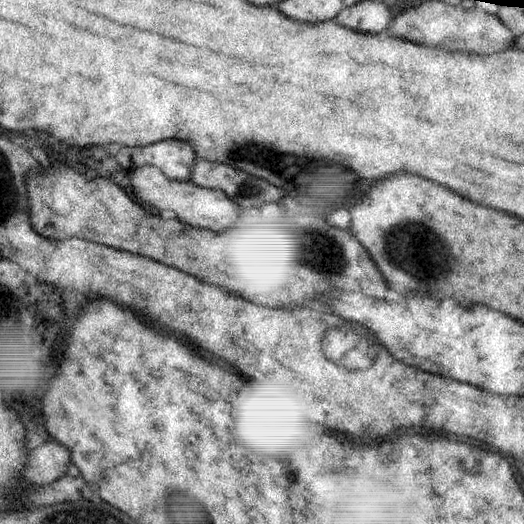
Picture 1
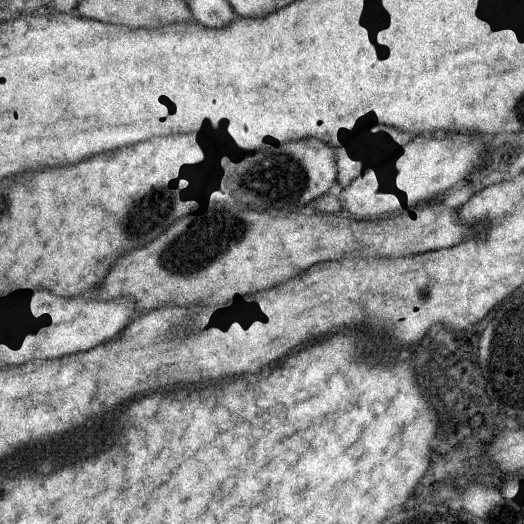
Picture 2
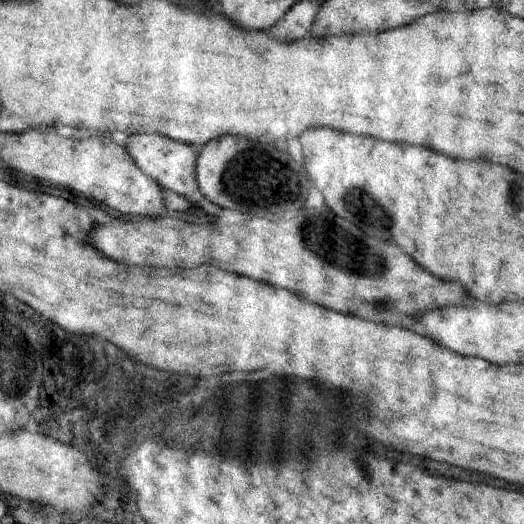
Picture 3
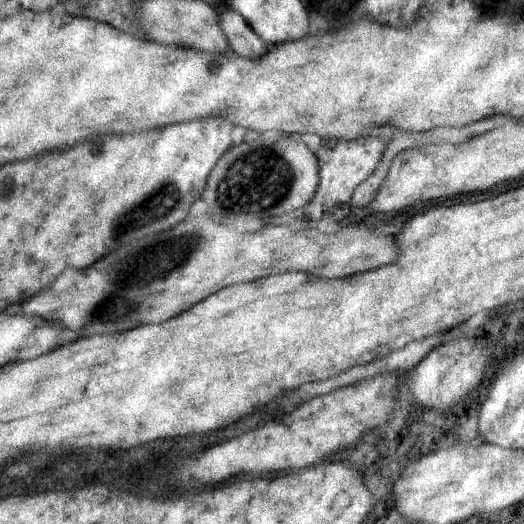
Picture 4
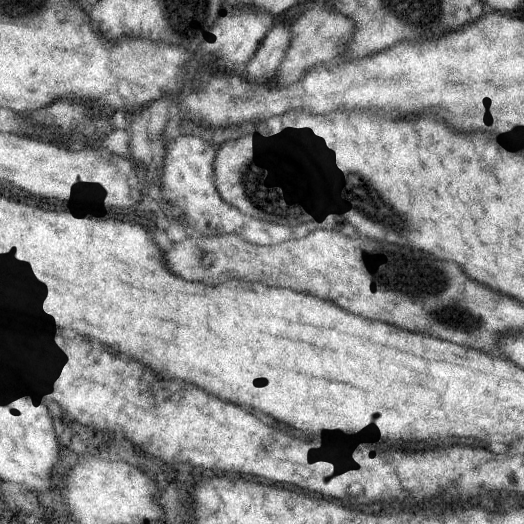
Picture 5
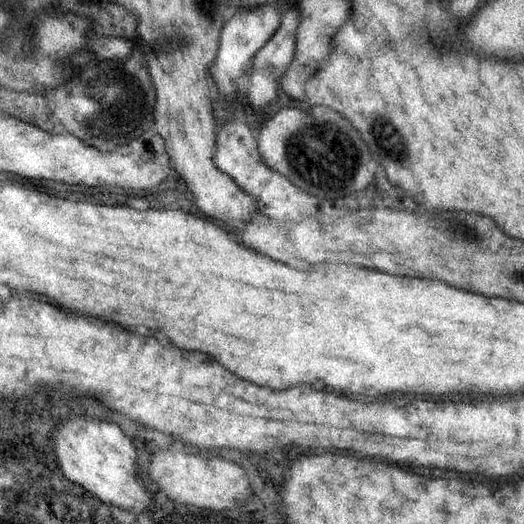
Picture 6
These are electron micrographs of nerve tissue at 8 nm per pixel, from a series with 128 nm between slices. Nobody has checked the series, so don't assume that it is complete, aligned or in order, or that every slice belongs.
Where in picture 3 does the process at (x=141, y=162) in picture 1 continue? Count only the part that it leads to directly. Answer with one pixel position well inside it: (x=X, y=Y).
(x=172, y=164)

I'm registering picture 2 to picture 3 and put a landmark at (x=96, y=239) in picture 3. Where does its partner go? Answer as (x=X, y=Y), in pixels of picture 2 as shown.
(x=427, y=239)

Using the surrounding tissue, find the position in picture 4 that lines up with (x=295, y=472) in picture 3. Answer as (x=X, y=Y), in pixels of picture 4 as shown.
(x=228, y=472)

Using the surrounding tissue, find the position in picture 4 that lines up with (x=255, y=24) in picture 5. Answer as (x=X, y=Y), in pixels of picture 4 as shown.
(x=268, y=24)

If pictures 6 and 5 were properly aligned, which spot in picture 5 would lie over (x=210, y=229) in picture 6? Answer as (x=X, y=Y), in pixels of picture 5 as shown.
(x=171, y=253)

